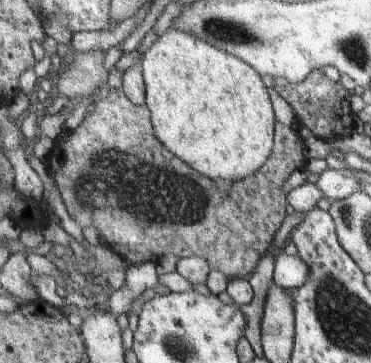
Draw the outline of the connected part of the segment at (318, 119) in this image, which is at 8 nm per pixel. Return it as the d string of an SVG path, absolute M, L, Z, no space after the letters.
M316 69L304 82L292 84L285 78L274 78L274 90L288 102L296 113L298 126L308 128L313 135L332 143L354 134L354 117L350 111L350 92L339 81L330 80L322 69Z

